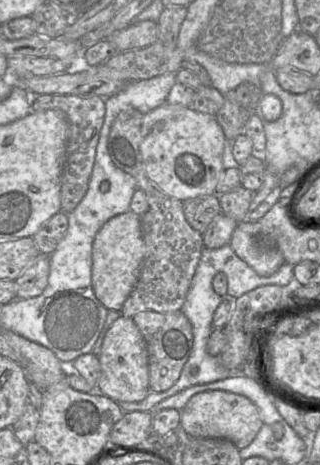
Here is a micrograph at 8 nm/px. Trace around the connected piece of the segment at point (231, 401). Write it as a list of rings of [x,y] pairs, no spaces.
[[[208,390],[190,398],[181,410],[180,426],[189,437],[226,439],[243,449],[254,440],[262,421],[256,405],[247,397],[223,390]]]

